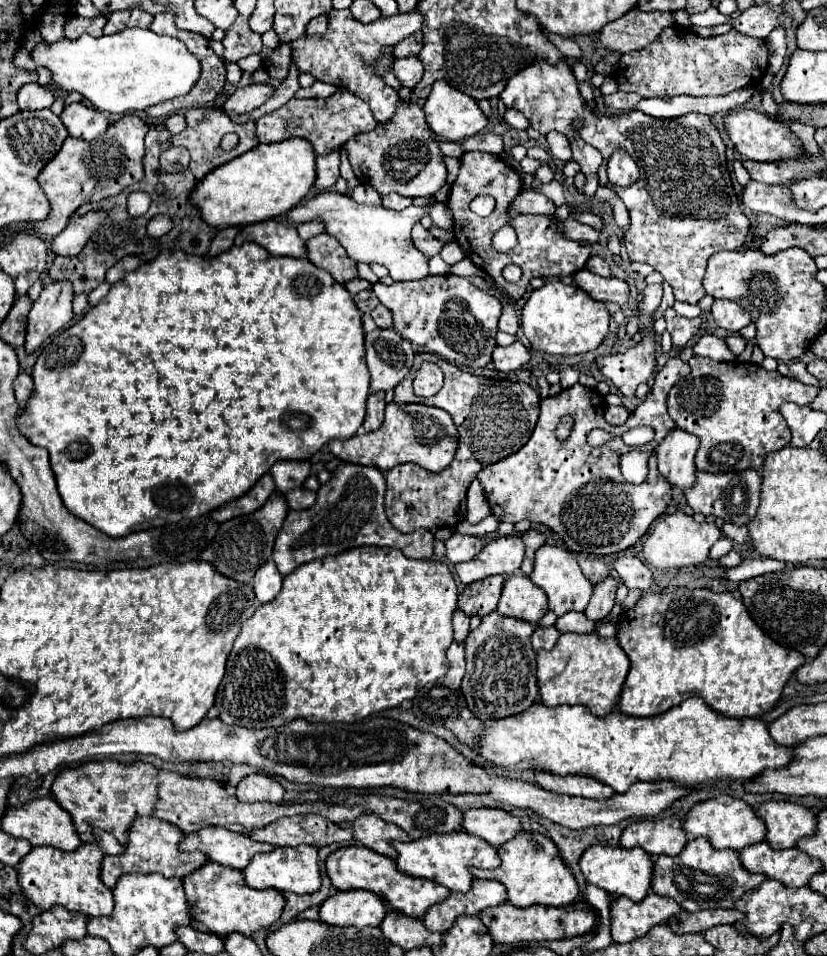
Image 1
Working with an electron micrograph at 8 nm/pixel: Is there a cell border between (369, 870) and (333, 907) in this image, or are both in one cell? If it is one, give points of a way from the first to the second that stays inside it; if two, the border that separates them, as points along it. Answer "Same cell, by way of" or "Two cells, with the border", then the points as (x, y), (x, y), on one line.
Two cells, with the border (337, 891), (350, 891), (359, 889), (369, 890), (374, 894), (379, 894), (385, 900), (385, 903), (387, 903), (389, 909)

